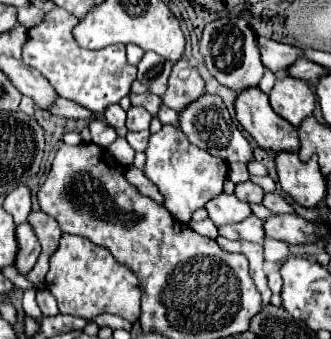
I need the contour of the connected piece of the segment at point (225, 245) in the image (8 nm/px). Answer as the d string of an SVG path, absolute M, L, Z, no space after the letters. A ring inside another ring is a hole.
M217 236L217 244L223 248L223 250L229 250L229 252L239 252L239 254L245 254L249 264L251 264L251 278L257 286L257 290L261 292L261 298L263 305L270 303L271 290L267 288L267 276L263 272L263 246L261 244L253 244L253 242L233 242L233 240L227 240L223 236Z

